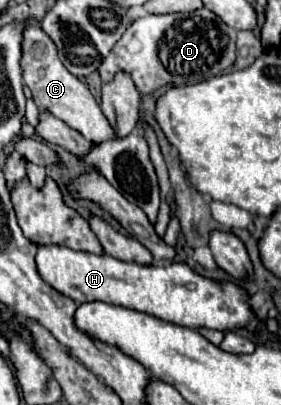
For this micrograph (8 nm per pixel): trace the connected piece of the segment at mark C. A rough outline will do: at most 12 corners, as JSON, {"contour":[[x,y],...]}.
{"contour":[[40,26],[24,32],[22,70],[40,112],[96,146],[116,138],[88,86]]}

